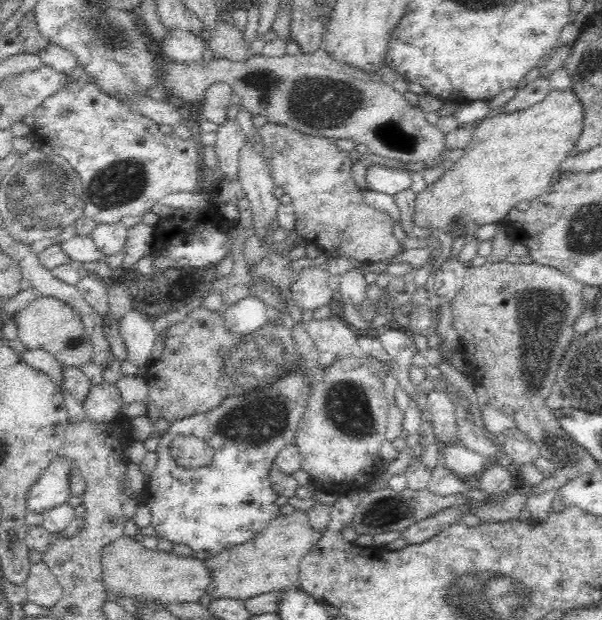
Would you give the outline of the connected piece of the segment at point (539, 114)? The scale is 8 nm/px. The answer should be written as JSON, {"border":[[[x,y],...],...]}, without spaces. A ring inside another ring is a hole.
{"border":[[[572,88],[551,90],[541,102],[514,113],[498,114],[478,122],[470,145],[462,157],[449,164],[440,179],[417,194],[413,225],[418,232],[440,230],[453,238],[466,237],[486,224],[501,223],[520,202],[530,202],[550,187],[552,175],[561,161],[571,155],[583,130],[584,108]]]}

